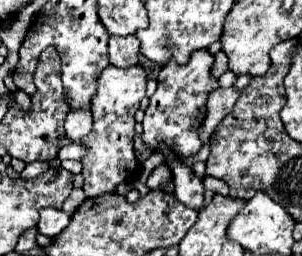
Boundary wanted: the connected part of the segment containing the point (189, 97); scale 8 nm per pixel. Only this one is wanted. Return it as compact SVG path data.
M201 48L191 54L191 60L187 64L177 64L177 62L167 62L159 76L157 76L157 90L151 96L151 104L145 110L143 118L143 142L153 150L159 152L159 144L167 144L167 148L175 154L181 156L193 156L201 150L201 128L203 120L201 118L201 108L207 104L207 98L213 90L219 88L219 80L211 74L215 56L207 50Z

